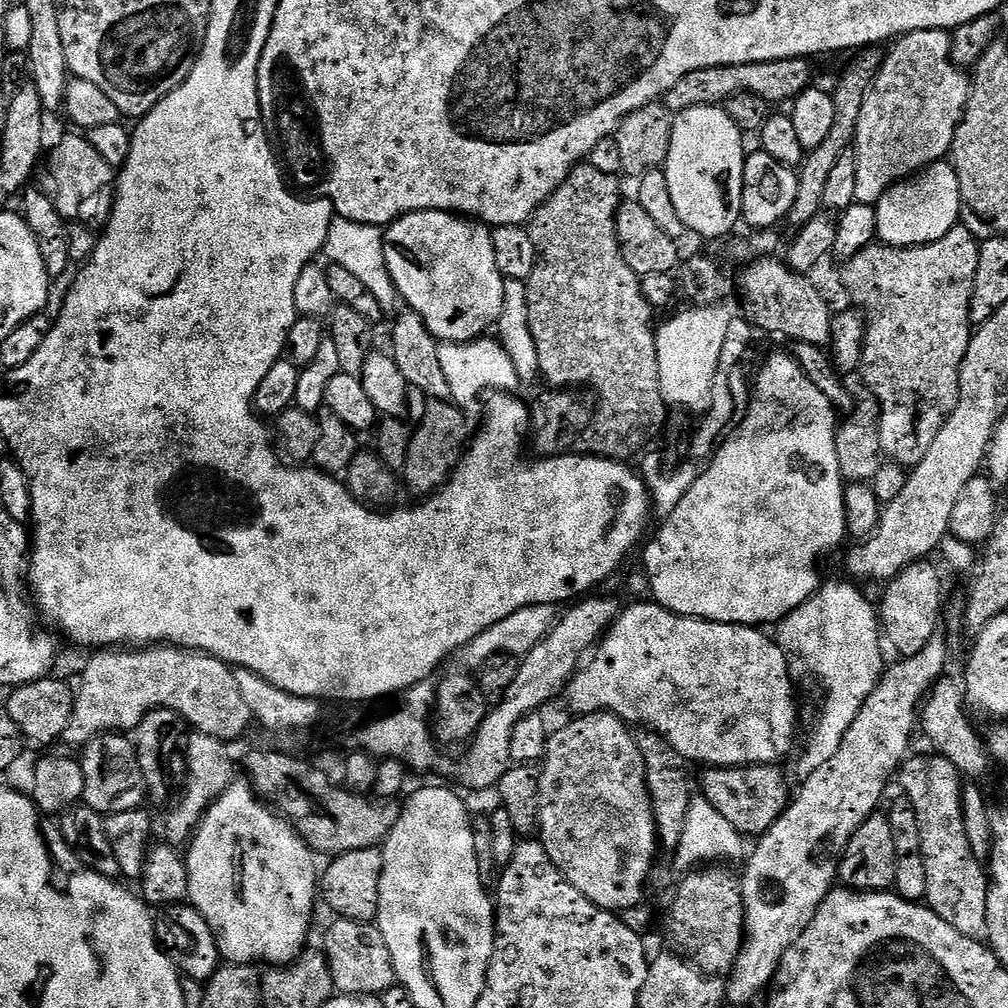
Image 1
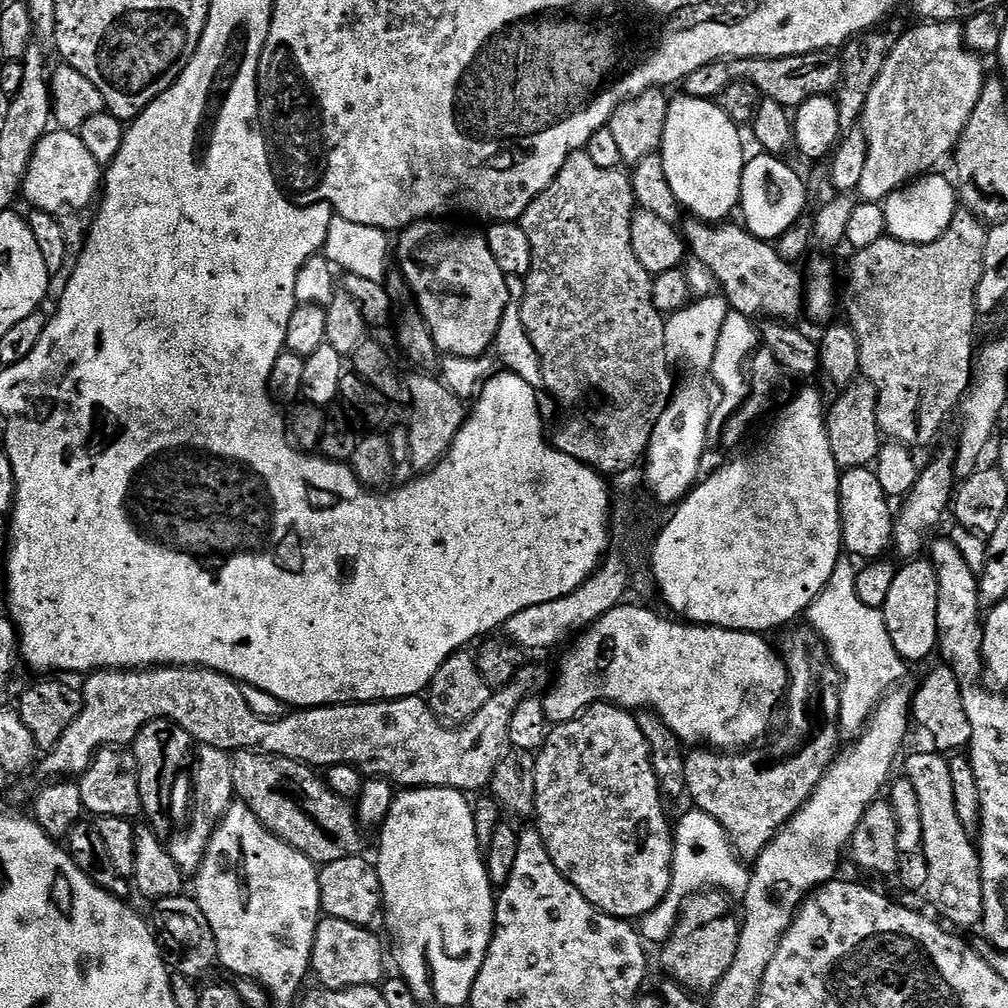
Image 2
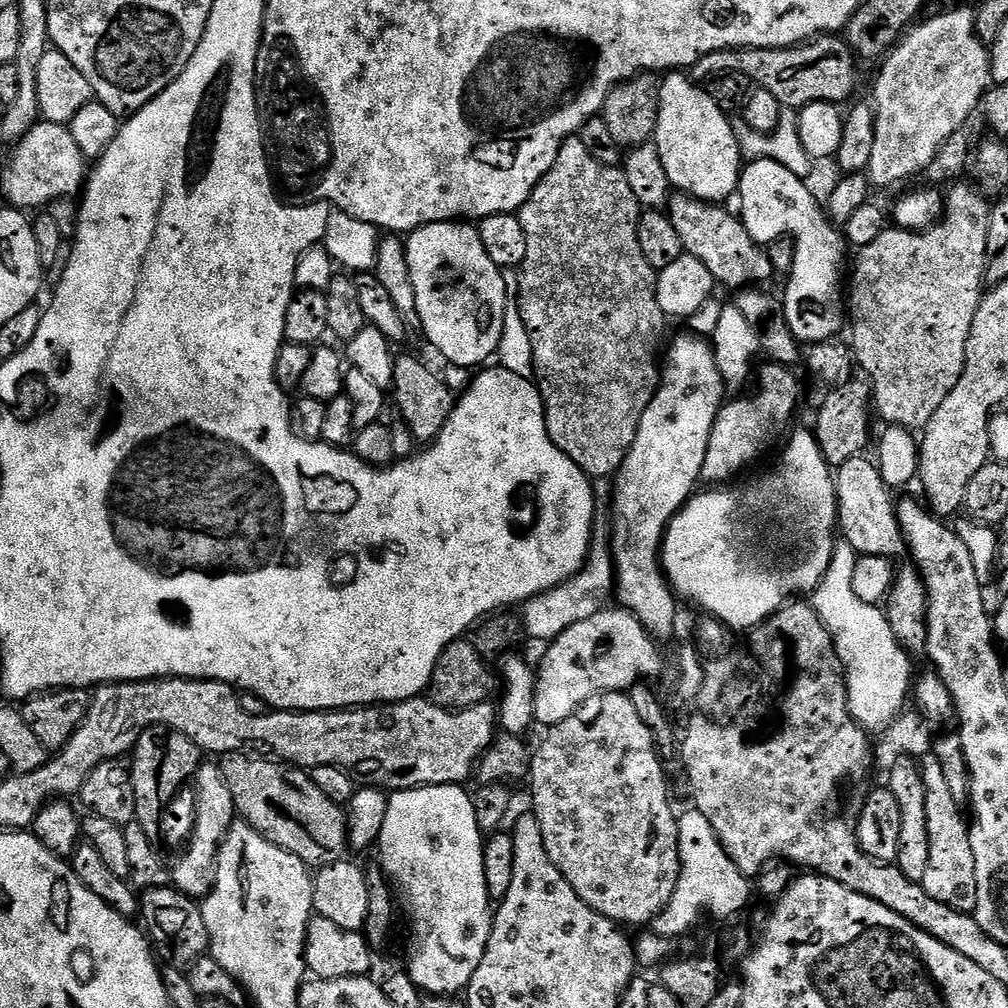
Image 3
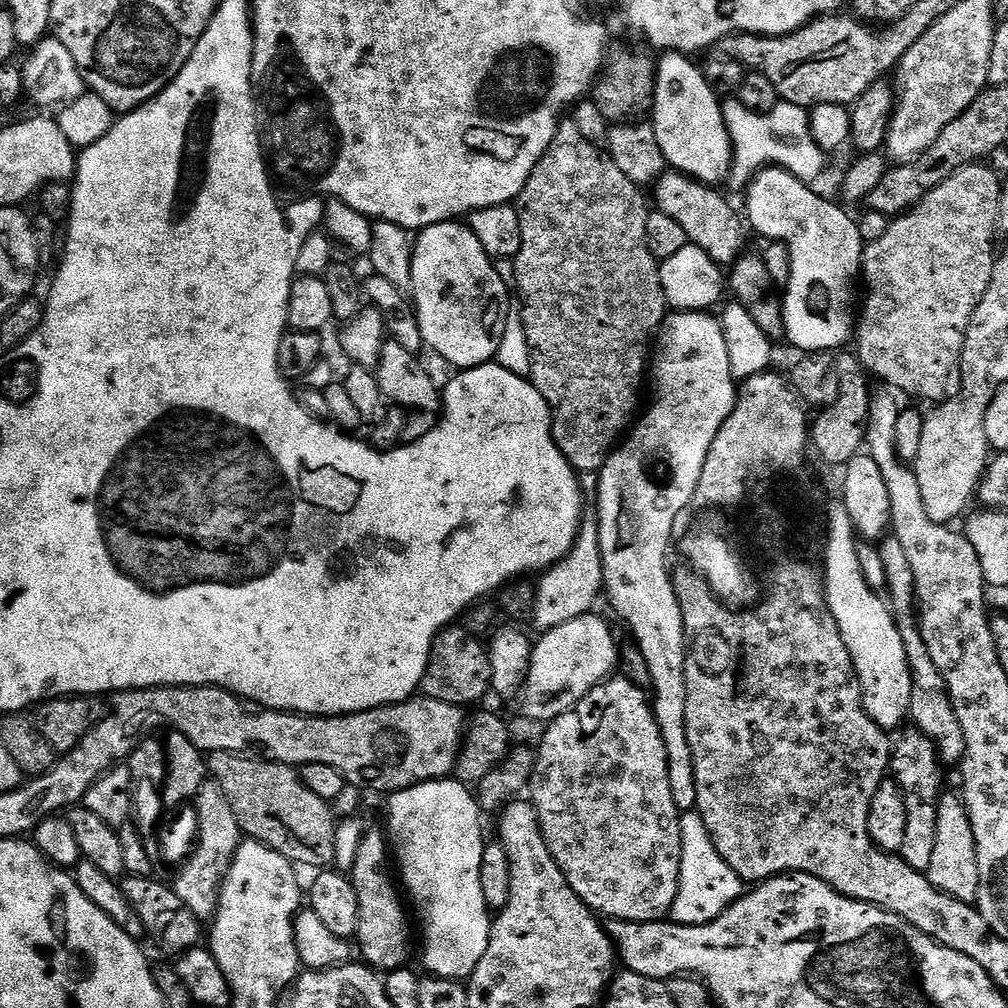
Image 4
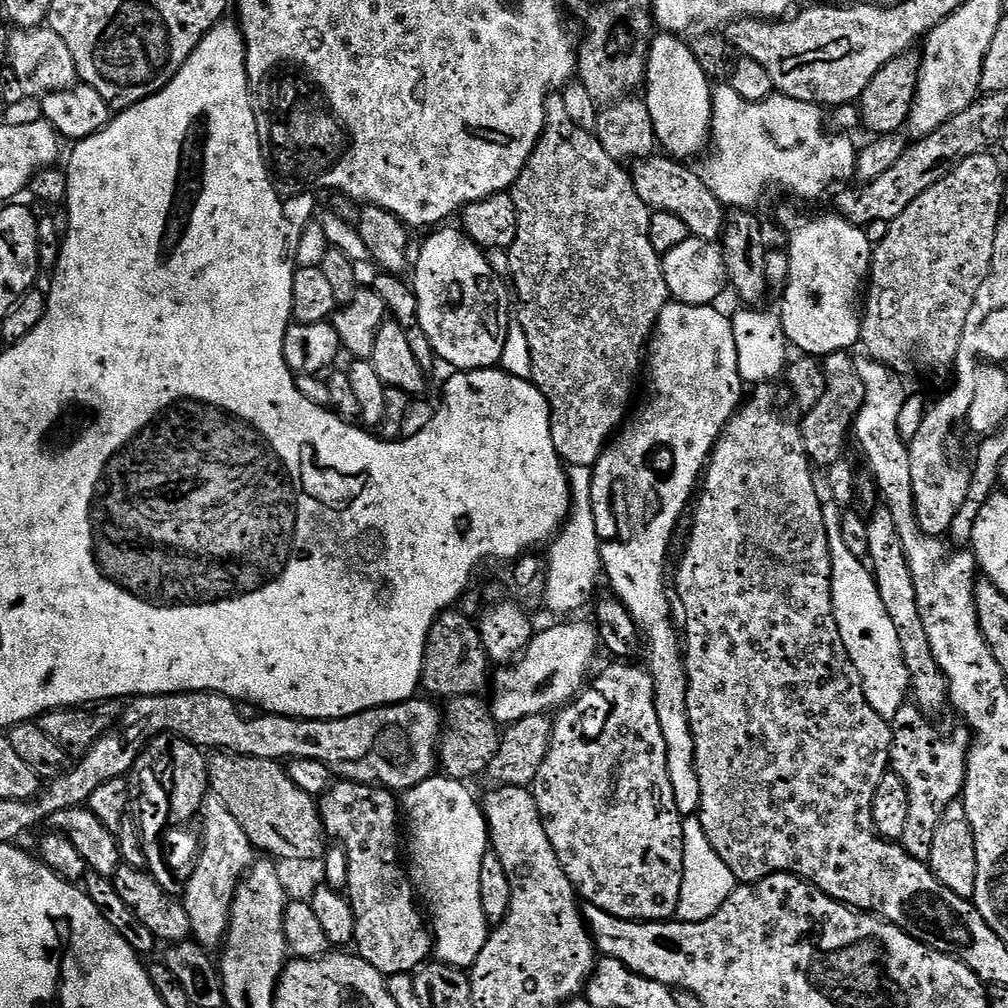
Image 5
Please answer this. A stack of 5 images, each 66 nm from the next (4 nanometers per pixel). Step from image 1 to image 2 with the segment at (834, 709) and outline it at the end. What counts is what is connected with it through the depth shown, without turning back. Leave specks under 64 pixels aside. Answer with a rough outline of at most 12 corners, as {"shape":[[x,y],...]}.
{"shape":[[840,558],[806,613],[841,678],[838,723],[863,729],[903,681],[883,611]]}

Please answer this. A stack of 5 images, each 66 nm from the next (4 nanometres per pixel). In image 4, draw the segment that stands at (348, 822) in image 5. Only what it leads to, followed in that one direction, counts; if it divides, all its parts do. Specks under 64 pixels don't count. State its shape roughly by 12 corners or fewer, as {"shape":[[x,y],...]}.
{"shape":[[383,831],[360,841],[355,939],[376,970],[409,963],[408,916]]}

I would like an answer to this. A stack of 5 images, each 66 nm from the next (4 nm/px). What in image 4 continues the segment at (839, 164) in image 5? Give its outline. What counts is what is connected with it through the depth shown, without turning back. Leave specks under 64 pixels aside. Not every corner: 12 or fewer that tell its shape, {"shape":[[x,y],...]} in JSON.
{"shape":[[722,104],[732,143],[730,184],[743,189],[762,168],[805,182],[826,153],[799,104],[751,112]]}

